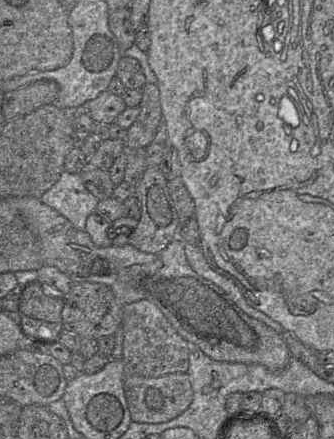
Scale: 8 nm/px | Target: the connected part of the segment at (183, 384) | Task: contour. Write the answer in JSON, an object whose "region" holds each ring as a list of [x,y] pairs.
{"region":[[[125,373],[123,387],[131,421],[136,423],[166,423],[181,415],[193,400],[193,390],[187,373],[172,373],[161,377]]]}

